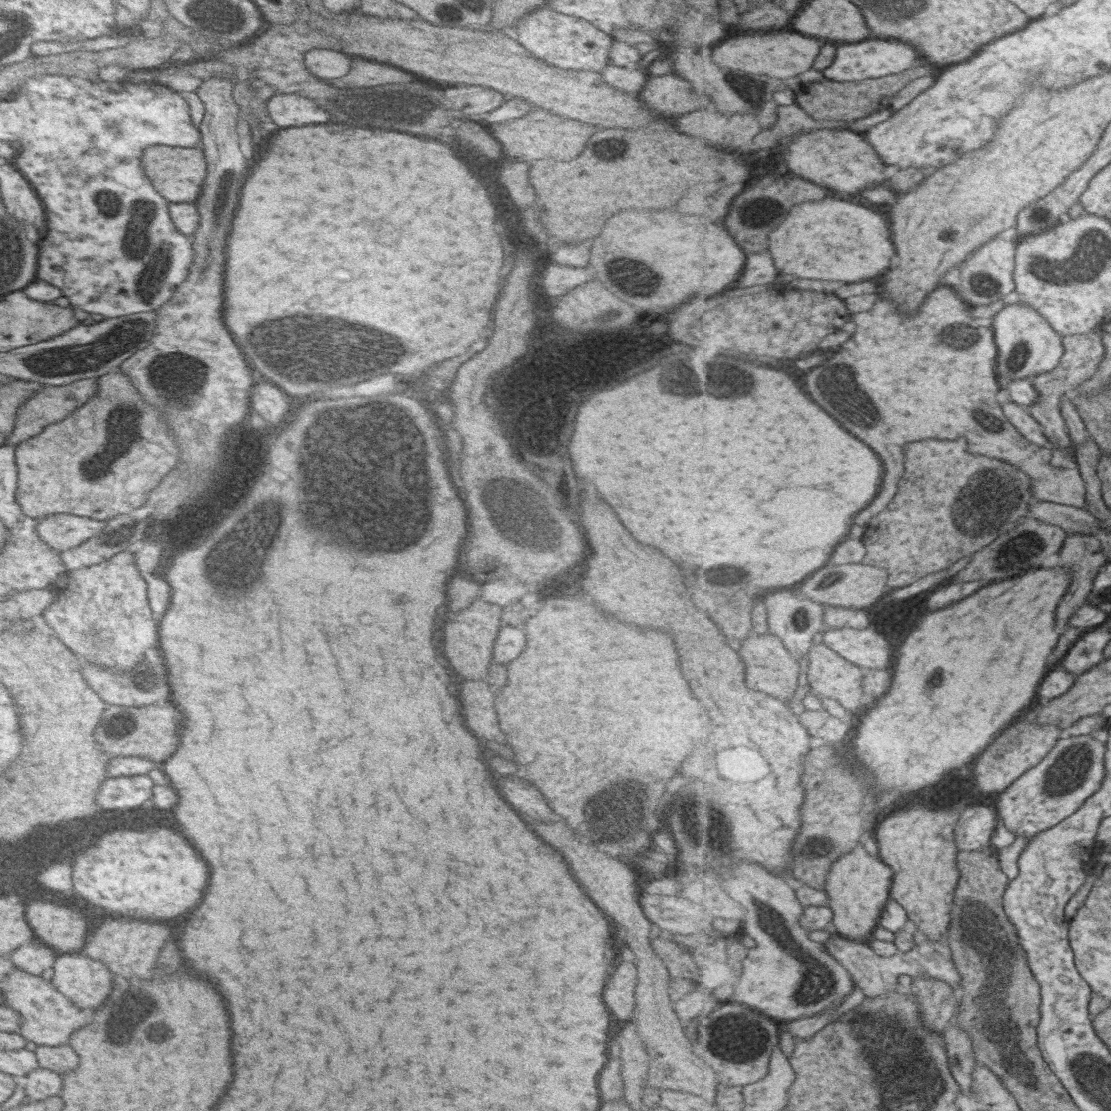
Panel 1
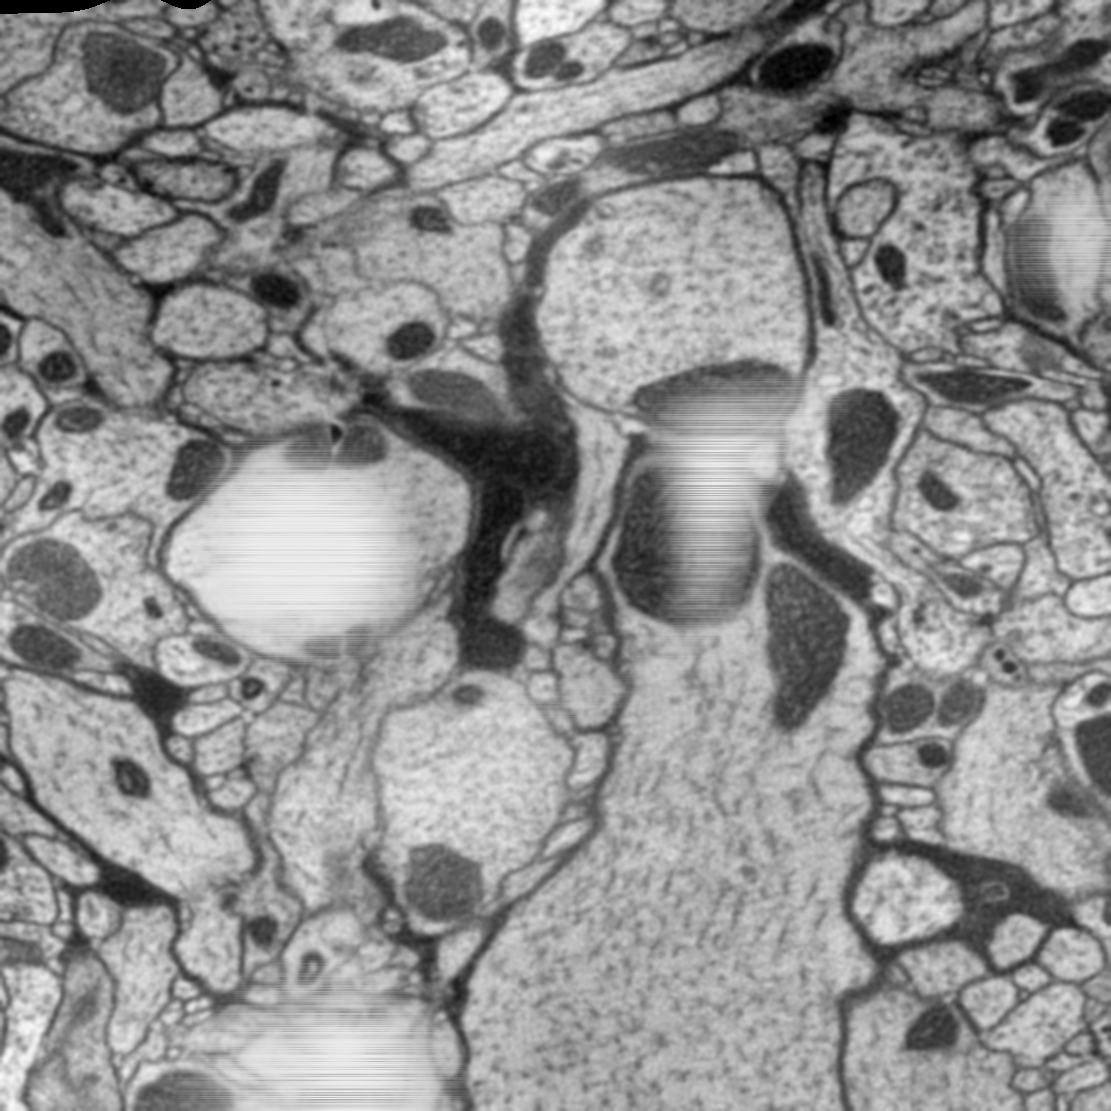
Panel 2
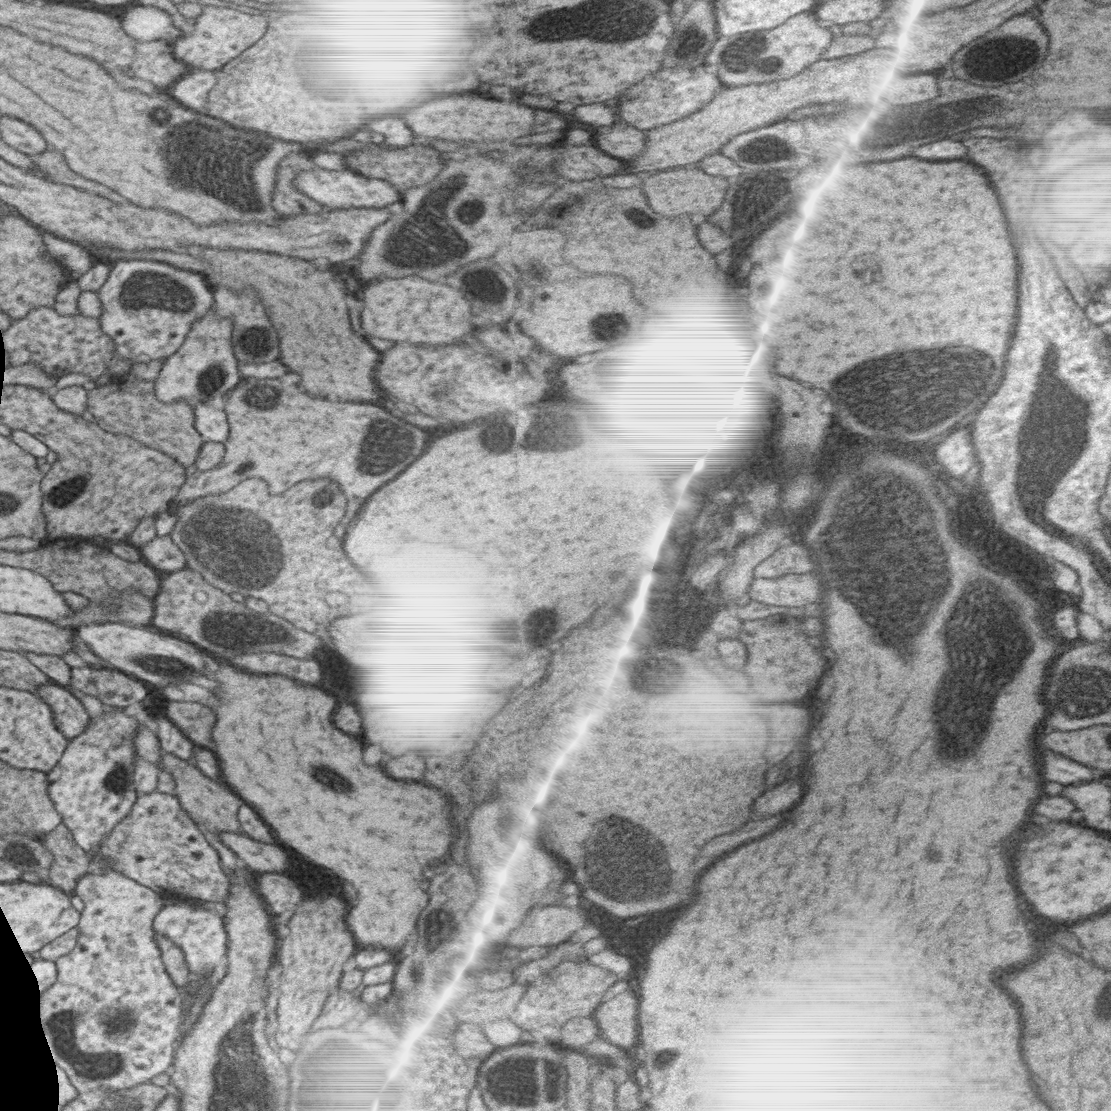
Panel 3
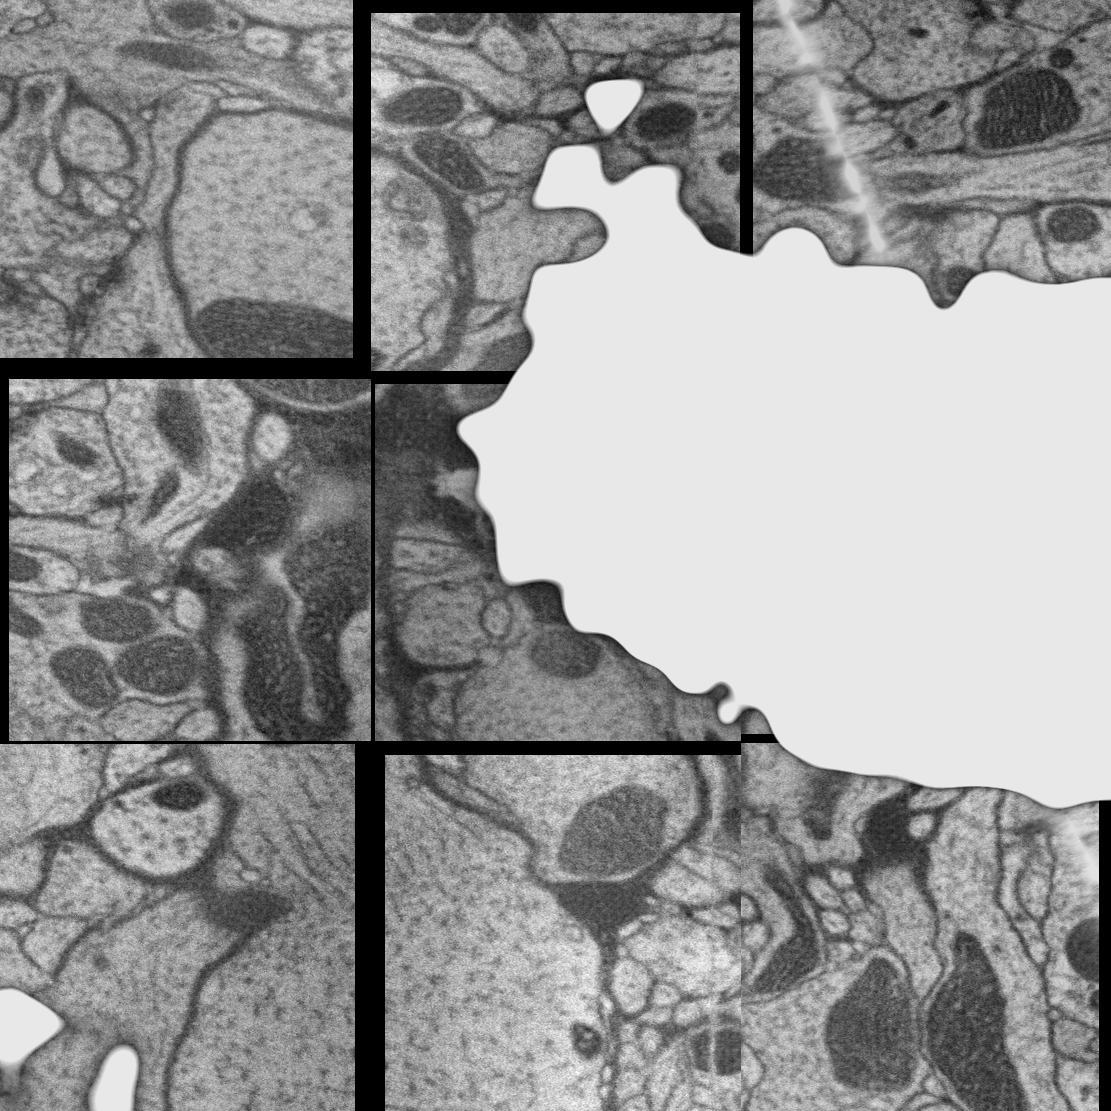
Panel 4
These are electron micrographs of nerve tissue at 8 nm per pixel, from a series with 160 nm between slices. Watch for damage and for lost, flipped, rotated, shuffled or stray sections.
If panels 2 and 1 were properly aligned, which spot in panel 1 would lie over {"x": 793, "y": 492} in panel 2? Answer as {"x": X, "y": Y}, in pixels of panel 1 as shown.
{"x": 244, "y": 449}

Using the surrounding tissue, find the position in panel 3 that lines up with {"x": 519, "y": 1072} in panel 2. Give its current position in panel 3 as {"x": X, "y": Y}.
{"x": 692, "y": 1047}

